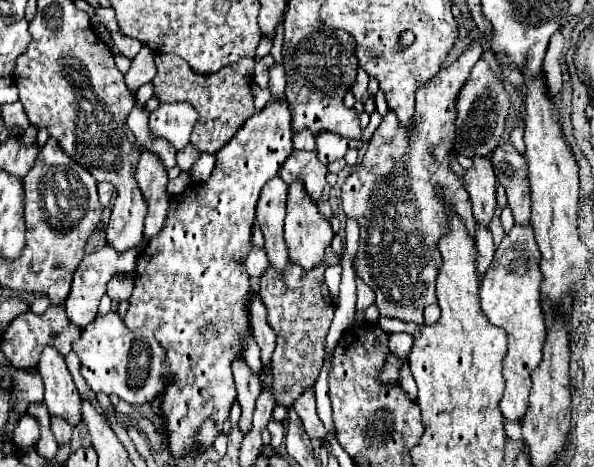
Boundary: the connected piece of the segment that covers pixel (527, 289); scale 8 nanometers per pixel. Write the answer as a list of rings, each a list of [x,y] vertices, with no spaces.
[[[514,226],[496,248],[494,262],[490,264],[480,284],[480,304],[490,324],[502,328],[508,336],[508,354],[504,358],[506,390],[500,400],[500,410],[508,422],[522,422],[528,408],[528,394],[532,388],[530,374],[540,364],[540,344],[546,340],[546,322],[540,310],[540,252],[534,242],[532,226]]]

